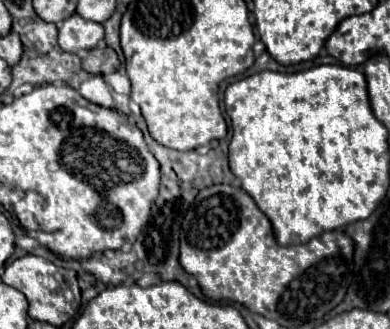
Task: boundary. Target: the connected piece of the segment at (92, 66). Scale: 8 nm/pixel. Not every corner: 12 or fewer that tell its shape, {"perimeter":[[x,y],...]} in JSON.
{"perimeter":[[110,47],[88,51],[82,67],[106,77],[120,67]]}

